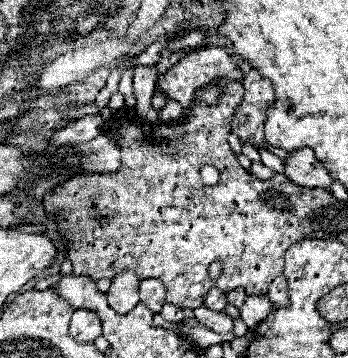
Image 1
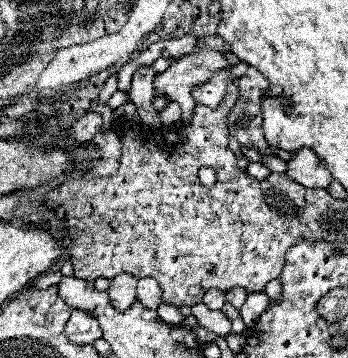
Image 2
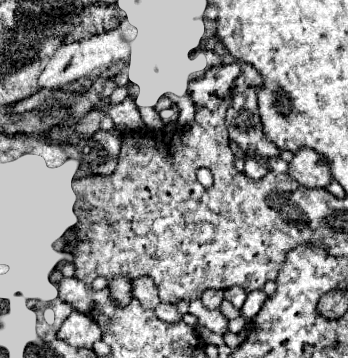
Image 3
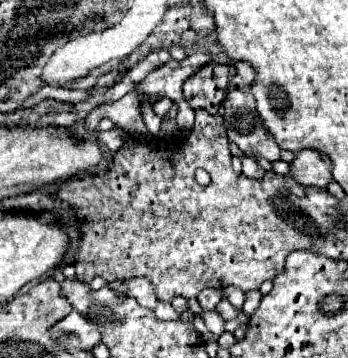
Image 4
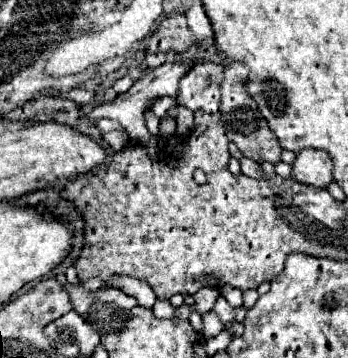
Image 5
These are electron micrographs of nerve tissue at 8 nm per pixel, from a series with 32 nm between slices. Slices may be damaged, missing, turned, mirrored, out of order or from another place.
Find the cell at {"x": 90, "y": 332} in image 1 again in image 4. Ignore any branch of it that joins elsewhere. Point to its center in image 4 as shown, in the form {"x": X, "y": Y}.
{"x": 76, "y": 331}

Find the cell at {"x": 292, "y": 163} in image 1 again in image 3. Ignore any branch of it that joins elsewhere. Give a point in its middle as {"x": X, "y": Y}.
{"x": 309, "y": 168}

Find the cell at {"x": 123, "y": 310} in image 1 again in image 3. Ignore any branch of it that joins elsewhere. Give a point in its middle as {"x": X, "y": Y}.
{"x": 122, "y": 288}

